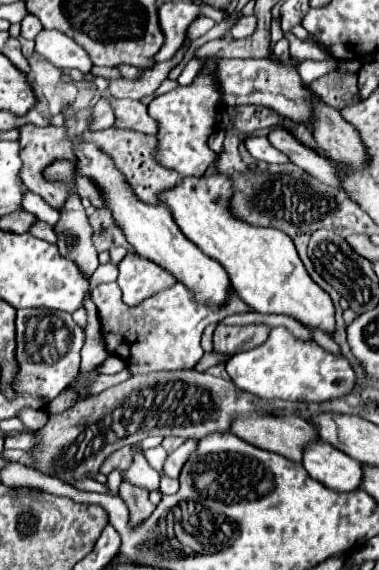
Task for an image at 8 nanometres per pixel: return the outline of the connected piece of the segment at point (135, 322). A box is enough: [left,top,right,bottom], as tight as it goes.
[91,283,251,373]

